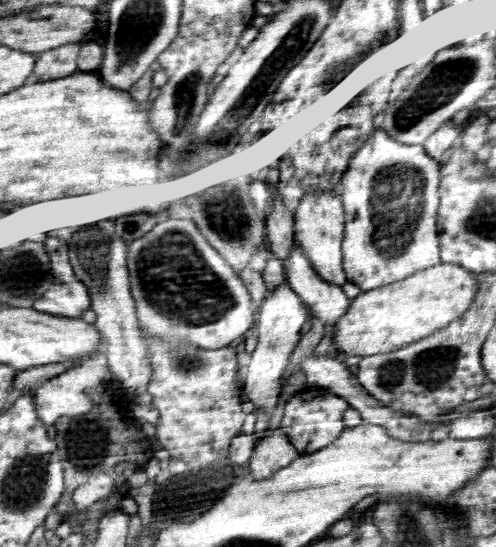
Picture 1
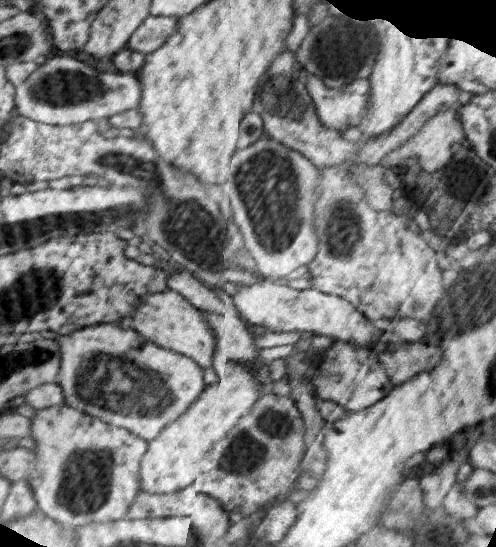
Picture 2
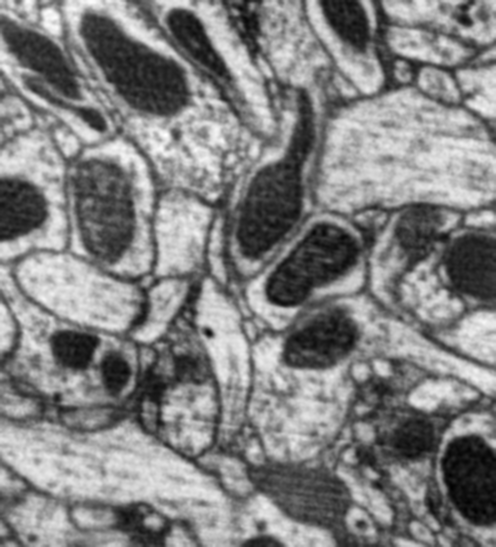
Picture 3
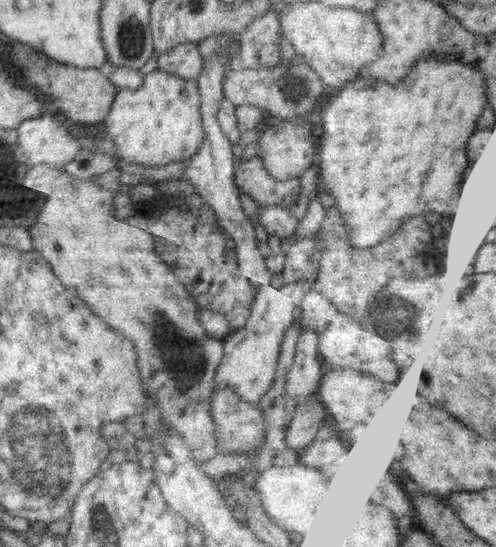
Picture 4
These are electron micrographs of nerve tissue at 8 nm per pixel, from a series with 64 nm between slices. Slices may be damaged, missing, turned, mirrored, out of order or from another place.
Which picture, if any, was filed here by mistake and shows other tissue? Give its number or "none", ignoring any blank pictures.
4

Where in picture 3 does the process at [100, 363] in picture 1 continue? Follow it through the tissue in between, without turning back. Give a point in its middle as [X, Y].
[427, 396]

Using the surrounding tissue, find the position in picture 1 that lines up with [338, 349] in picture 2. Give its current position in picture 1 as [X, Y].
[291, 399]

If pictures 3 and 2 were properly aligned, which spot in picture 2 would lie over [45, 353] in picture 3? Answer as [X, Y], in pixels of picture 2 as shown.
[235, 480]

